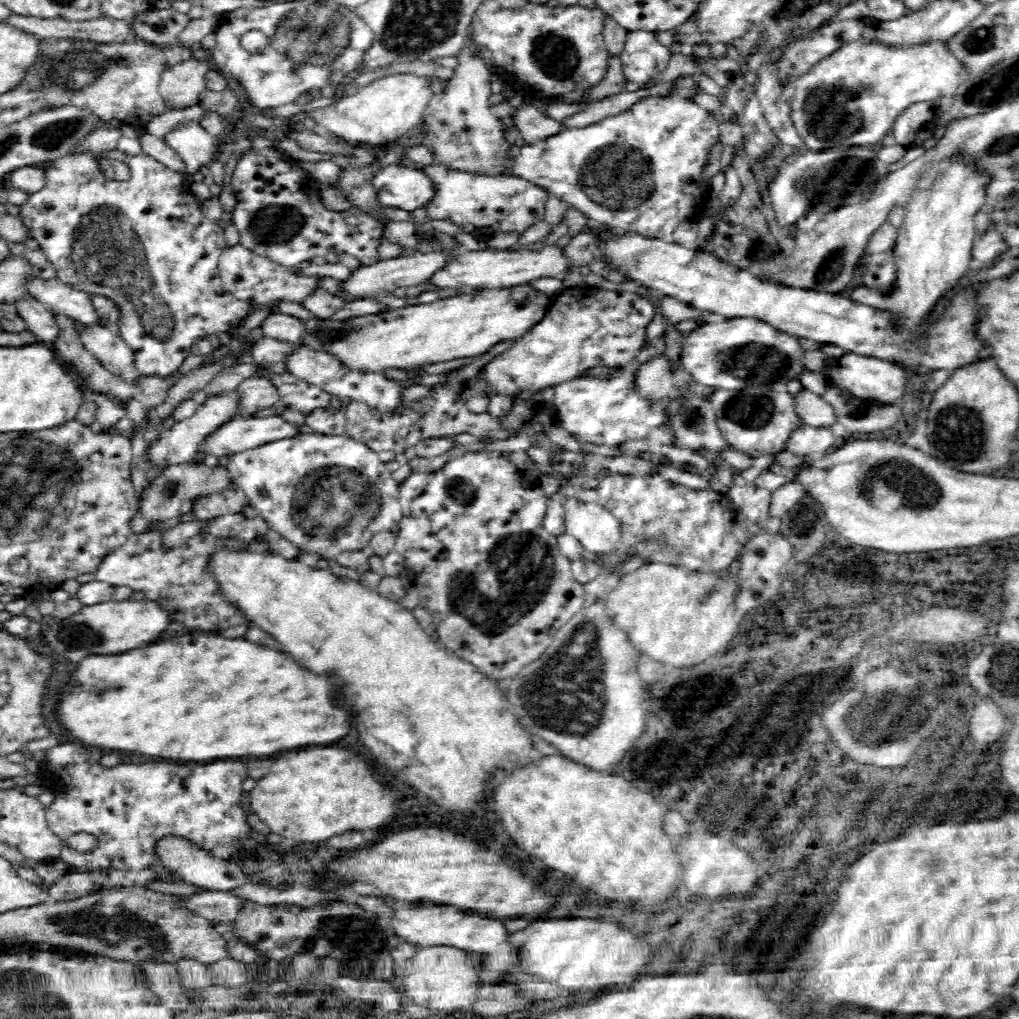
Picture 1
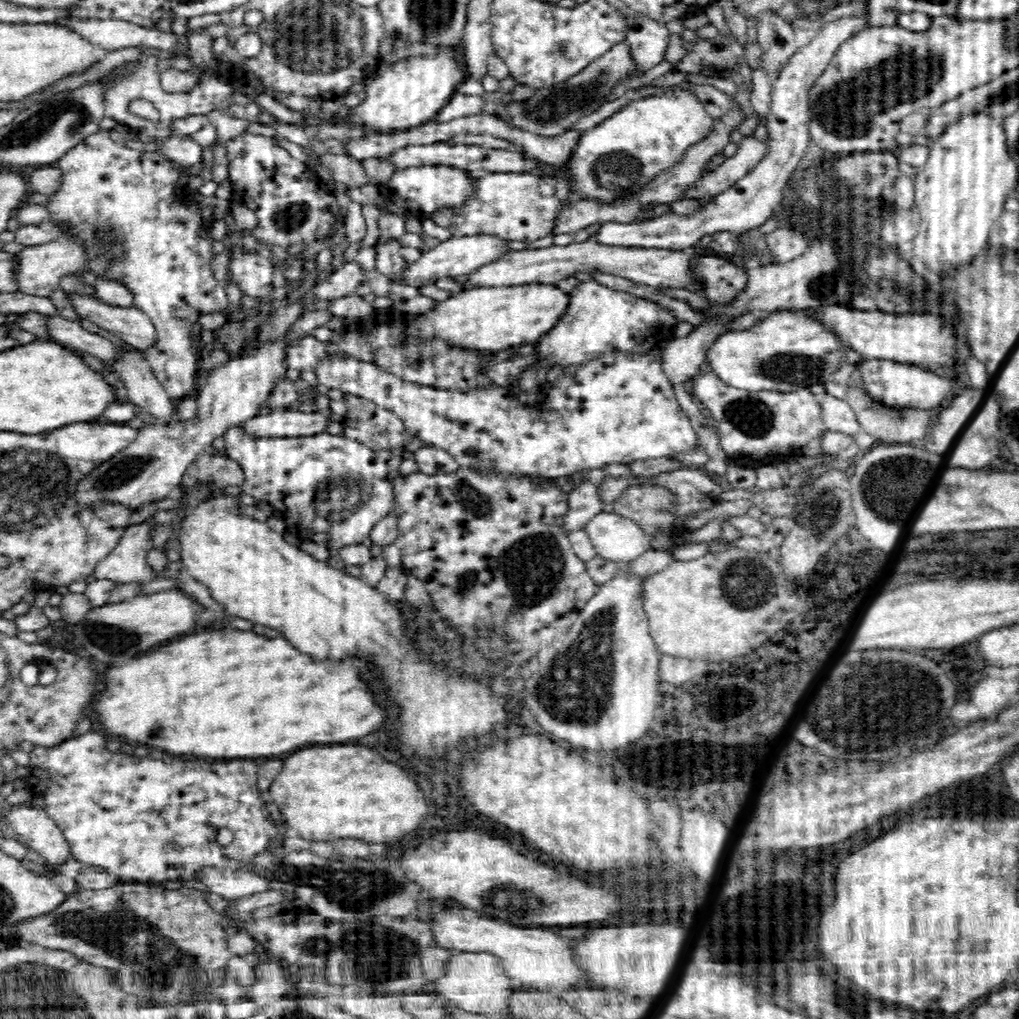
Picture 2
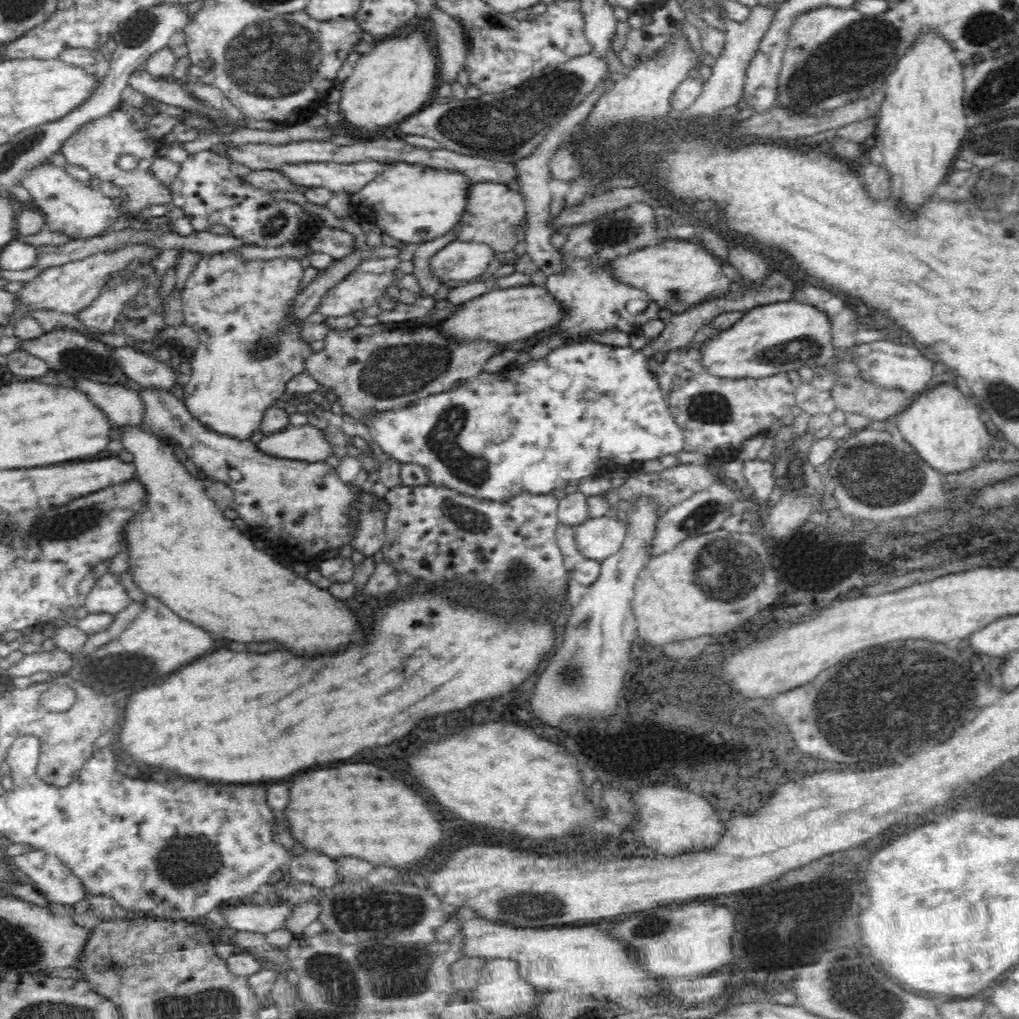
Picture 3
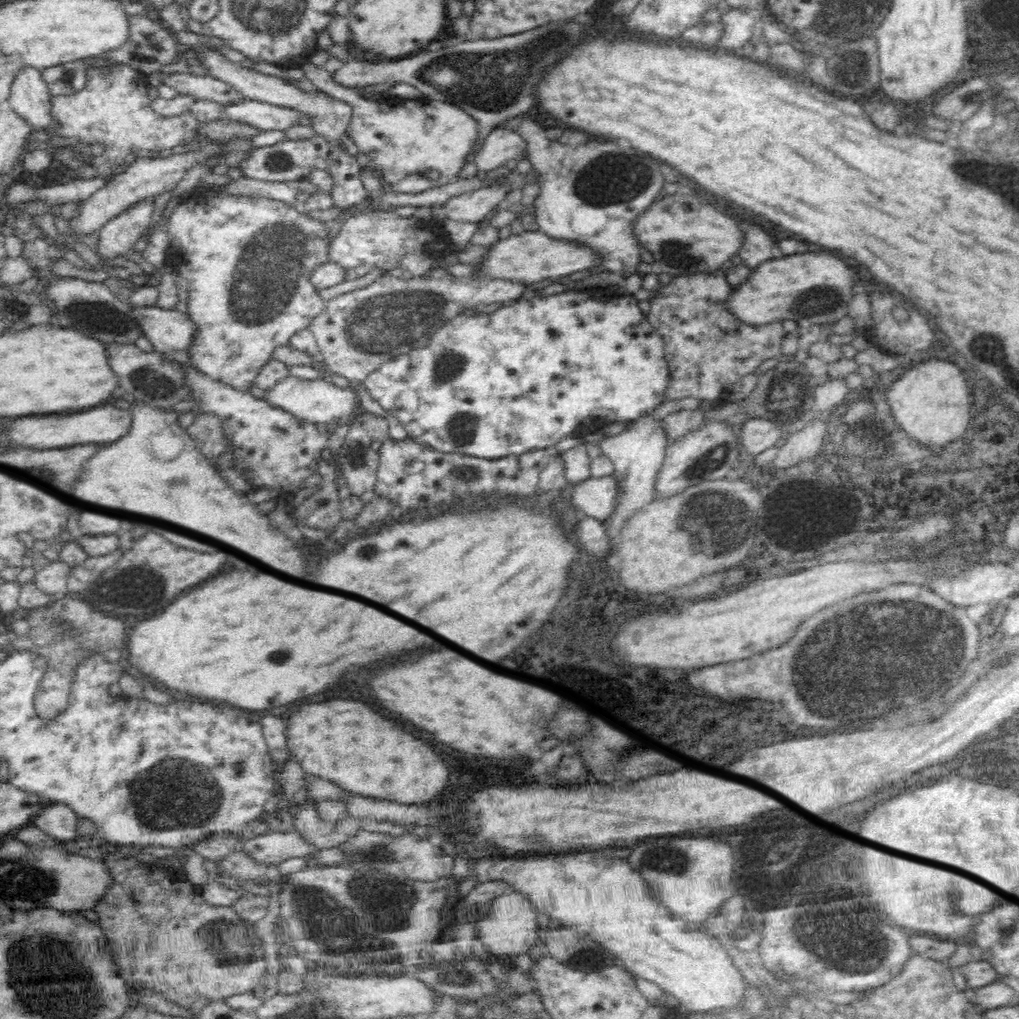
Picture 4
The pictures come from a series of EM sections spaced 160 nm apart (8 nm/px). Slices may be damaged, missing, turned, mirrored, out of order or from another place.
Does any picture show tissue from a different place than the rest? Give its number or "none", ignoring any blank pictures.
none

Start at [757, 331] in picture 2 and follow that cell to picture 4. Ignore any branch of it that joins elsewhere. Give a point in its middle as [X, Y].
[818, 287]

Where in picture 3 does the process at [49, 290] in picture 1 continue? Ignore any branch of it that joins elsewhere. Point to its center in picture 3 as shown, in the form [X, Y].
[138, 366]

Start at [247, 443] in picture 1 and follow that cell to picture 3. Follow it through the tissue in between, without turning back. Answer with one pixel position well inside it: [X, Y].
[305, 444]

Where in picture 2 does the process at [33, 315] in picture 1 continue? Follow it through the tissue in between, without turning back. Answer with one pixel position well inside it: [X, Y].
[59, 330]

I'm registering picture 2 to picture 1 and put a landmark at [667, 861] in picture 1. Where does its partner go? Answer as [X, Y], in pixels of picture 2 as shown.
[688, 872]

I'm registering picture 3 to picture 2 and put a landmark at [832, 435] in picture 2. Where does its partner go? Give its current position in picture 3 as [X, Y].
[800, 424]

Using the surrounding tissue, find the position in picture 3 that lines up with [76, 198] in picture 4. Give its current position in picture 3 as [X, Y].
[86, 252]

